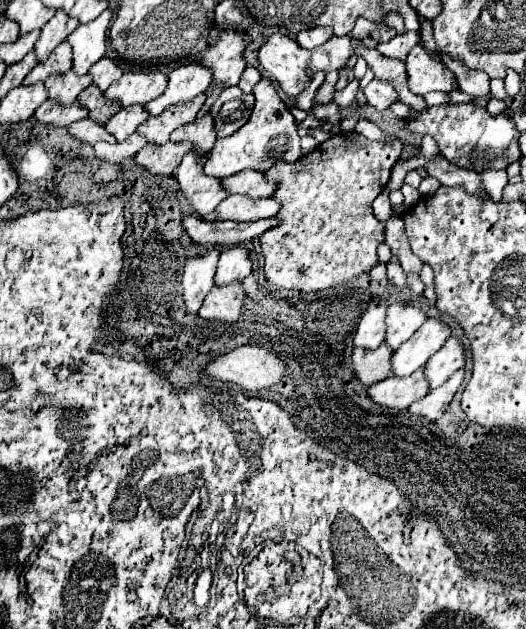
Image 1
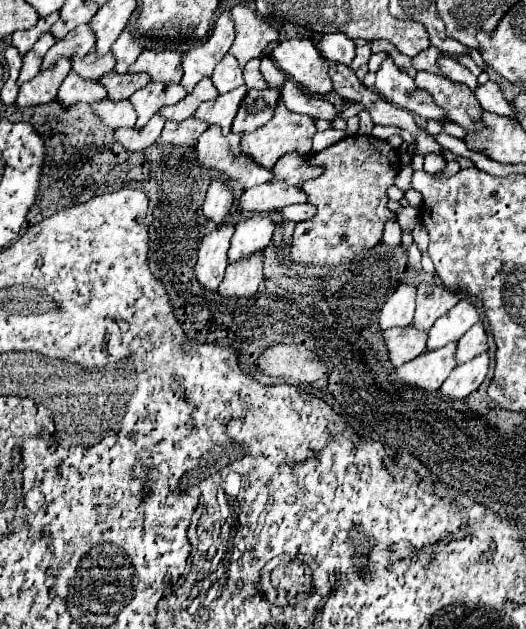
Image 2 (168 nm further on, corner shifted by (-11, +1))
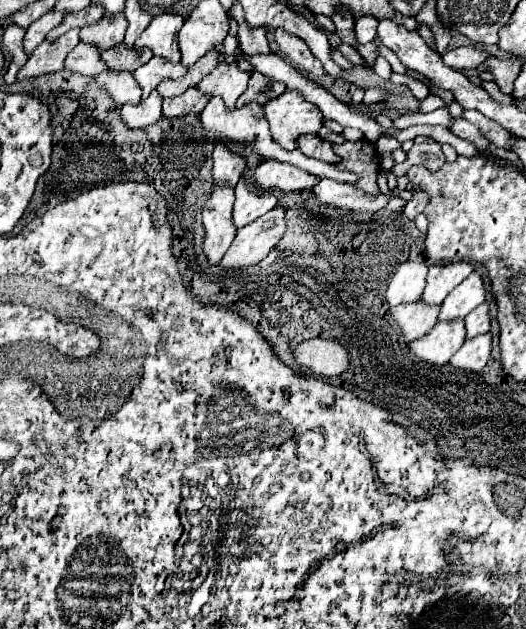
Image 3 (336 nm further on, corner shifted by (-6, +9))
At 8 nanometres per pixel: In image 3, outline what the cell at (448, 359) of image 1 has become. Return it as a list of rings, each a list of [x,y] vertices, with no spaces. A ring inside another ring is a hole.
[[[487,304],[477,306],[471,314],[465,316],[465,338],[475,338],[479,334],[487,334],[489,332],[489,308]]]

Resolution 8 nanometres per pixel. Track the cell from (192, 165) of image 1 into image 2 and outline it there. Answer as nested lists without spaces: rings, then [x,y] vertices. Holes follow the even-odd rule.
[[[208,126],[208,130],[198,138],[198,162],[222,172],[244,190],[256,184],[272,180],[272,170],[256,164],[248,154],[240,150],[242,134],[222,134],[220,126]]]

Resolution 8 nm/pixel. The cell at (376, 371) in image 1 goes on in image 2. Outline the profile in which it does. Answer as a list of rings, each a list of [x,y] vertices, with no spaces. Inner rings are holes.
[[[414,326],[390,328],[384,332],[384,340],[390,352],[390,362],[394,366],[402,366],[408,360],[414,360],[426,350],[428,330],[418,330]]]

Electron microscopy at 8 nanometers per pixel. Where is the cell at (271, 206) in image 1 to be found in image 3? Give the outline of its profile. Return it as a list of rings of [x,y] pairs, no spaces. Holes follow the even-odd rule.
[[[261,162],[253,172],[253,182],[259,190],[267,192],[299,192],[311,190],[321,178],[307,174],[291,164],[283,162]]]

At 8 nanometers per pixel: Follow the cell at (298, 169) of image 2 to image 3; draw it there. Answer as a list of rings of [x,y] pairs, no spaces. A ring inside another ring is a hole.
[[[305,134],[299,138],[297,142],[297,148],[309,156],[309,158],[317,158],[317,160],[323,160],[323,162],[329,162],[329,164],[335,164],[339,162],[339,156],[333,152],[331,144],[315,134]]]

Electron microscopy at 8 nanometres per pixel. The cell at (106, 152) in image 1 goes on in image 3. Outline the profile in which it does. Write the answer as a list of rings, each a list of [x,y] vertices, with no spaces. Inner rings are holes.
[[[153,90],[147,100],[141,100],[139,104],[121,106],[121,120],[131,130],[143,130],[151,124],[155,124],[161,118],[161,98]]]

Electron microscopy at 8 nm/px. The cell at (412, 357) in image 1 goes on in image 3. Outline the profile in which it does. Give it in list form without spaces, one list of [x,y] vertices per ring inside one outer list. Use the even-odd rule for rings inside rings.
[[[471,272],[441,304],[441,312],[437,320],[463,320],[469,312],[473,312],[485,300],[485,288],[479,272]]]

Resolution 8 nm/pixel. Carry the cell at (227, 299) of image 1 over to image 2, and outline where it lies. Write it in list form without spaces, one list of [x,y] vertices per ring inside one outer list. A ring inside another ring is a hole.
[[[254,252],[238,262],[228,264],[224,280],[218,288],[222,296],[254,296],[264,278],[264,252]]]

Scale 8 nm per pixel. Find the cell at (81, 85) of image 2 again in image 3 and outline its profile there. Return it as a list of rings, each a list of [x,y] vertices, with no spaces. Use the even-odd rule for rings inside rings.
[[[79,42],[65,58],[65,68],[89,78],[95,78],[97,74],[101,74],[107,66],[101,62],[99,58],[99,50],[95,46],[83,44]]]

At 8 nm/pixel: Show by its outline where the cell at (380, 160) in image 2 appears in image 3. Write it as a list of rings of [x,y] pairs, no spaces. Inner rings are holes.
[[[359,140],[359,142],[343,142],[343,144],[333,144],[335,154],[341,158],[335,168],[339,170],[349,170],[357,174],[357,182],[353,184],[355,188],[379,196],[379,186],[377,186],[377,174],[381,170],[379,154],[373,142],[369,140]]]

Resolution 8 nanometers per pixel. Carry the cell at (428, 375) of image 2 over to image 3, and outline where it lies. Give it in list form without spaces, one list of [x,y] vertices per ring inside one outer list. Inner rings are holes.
[[[463,320],[437,322],[427,336],[411,342],[409,352],[415,354],[421,362],[427,362],[429,366],[445,366],[449,358],[459,350],[459,346],[463,346],[463,342]]]

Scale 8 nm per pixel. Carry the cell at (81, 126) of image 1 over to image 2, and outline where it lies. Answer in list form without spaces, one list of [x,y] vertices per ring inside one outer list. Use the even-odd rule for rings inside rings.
[[[104,98],[100,102],[94,102],[92,110],[96,112],[96,116],[100,116],[114,130],[120,126],[134,126],[136,124],[136,110],[132,108],[130,100],[112,102],[112,100]]]

